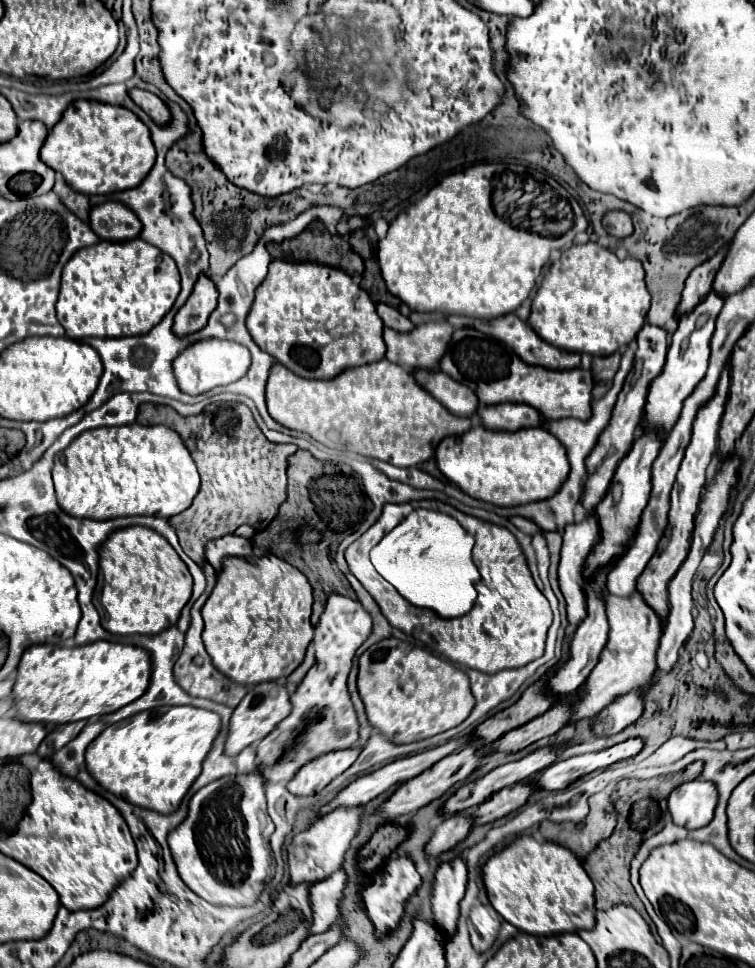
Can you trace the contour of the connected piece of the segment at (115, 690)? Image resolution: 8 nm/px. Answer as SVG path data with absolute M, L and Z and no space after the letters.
M92 642L86 646L54 646L54 644L36 644L26 648L20 664L18 678L12 688L16 718L22 722L44 722L44 724L68 724L86 720L92 716L102 716L120 710L122 706L140 698L150 684L150 654L136 646L122 646L112 642Z

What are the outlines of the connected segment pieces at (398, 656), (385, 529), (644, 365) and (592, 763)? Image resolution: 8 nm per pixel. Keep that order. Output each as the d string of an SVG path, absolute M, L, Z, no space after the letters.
M386 638L360 656L358 692L370 724L396 744L410 744L446 732L464 722L474 708L466 672L398 638Z
M424 500L426 508L436 508L442 512L448 512L452 518L460 520L460 524L466 528L468 534L474 536L474 564L480 572L481 579L476 584L477 599L474 608L460 616L460 618L440 618L432 610L416 608L414 604L408 604L392 584L388 584L372 566L368 552L392 530L400 520L404 520L412 510L420 508L422 502L408 502L408 504L386 504L382 516L374 526L370 526L356 542L352 542L346 550L346 562L350 572L360 580L360 584L368 590L368 594L378 602L382 614L388 618L388 622L412 636L414 640L424 642L426 648L432 652L438 652L446 656L448 660L456 664L464 664L468 668L496 674L500 670L508 668L520 668L528 662L540 658L544 654L546 646L546 632L552 624L552 610L546 600L546 596L536 588L532 574L526 566L524 552L506 528L480 520L476 516L468 516L448 504L442 504L438 500Z
M644 324L642 330L638 332L638 352L636 352L636 360L634 366L630 370L630 374L626 376L624 388L618 396L618 402L614 406L612 412L612 420L608 424L608 428L604 430L604 434L600 436L600 442L596 444L596 448L592 450L592 454L586 460L588 466L588 482L584 488L584 496L582 496L582 504L592 510L598 500L604 496L604 492L608 490L608 484L612 480L614 468L618 466L618 462L626 456L626 452L632 446L632 440L636 438L638 430L640 430L640 420L644 414L644 404L646 404L646 396L648 396L648 388L650 382L662 372L664 364L666 364L666 352L668 352L668 332L664 328L656 328L652 324Z
M630 738L624 740L616 746L610 746L600 752L590 752L590 754L580 754L572 756L568 760L560 760L554 766L542 770L542 778L536 782L542 790L564 790L578 778L594 772L608 768L620 760L628 760L636 754L640 754L644 748L644 738Z

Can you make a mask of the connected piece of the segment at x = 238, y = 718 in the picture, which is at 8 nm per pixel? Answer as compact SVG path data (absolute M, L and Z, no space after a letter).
M264 682L250 688L230 718L228 736L224 742L224 754L236 756L244 748L252 746L254 742L260 742L264 736L268 736L276 728L276 724L280 724L280 720L288 716L288 712L290 712L290 700L282 682Z

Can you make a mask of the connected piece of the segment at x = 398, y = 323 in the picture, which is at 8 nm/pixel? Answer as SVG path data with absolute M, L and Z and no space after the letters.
M378 304L378 316L382 318L384 326L392 328L392 330L398 330L398 332L410 332L410 328L414 326L404 314L400 314L396 308L390 308L386 304Z

